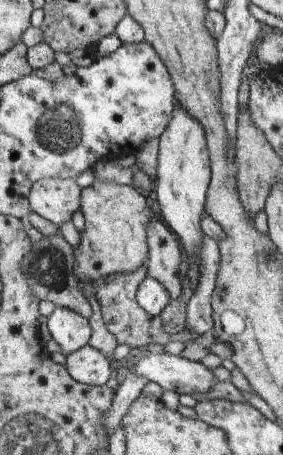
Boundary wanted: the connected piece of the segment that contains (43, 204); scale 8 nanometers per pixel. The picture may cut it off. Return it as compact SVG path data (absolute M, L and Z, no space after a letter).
M40 179L31 186L31 210L62 226L81 208L81 188L74 179Z

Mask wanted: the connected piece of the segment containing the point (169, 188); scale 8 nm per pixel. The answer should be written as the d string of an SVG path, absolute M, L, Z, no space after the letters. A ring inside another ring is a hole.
M178 102L175 103L172 118L165 128L165 131L159 136L159 153L157 156L157 170L154 178L156 184L156 198L160 204L160 212L163 222L179 238L182 251L186 252L190 258L197 255L197 265L199 264L199 250L203 241L203 230L201 229L201 220L207 201L207 190L211 183L211 162L207 140L205 139L204 127Z

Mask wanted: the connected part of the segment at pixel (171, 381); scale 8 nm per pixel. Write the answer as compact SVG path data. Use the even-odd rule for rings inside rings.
M151 353L150 356L138 360L134 366L138 375L144 375L150 381L166 390L174 390L179 394L208 392L218 379L203 363L170 353Z

